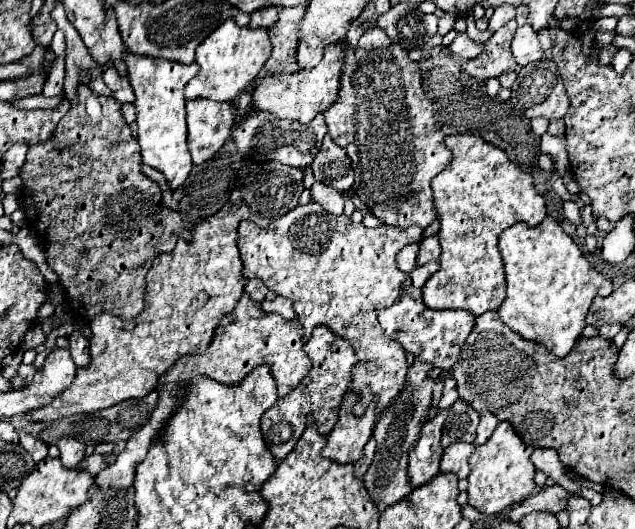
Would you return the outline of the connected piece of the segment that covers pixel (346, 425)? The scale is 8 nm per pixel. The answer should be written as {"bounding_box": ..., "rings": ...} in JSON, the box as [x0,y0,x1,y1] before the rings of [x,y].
{"bounding_box":[322,393,376,463],"rings":[[[348,393],[339,409],[339,417],[334,431],[328,437],[328,445],[322,449],[322,455],[336,463],[354,463],[362,457],[362,449],[372,437],[372,427],[376,423],[374,407],[368,407],[366,413],[354,419],[354,405],[358,395]]]}

